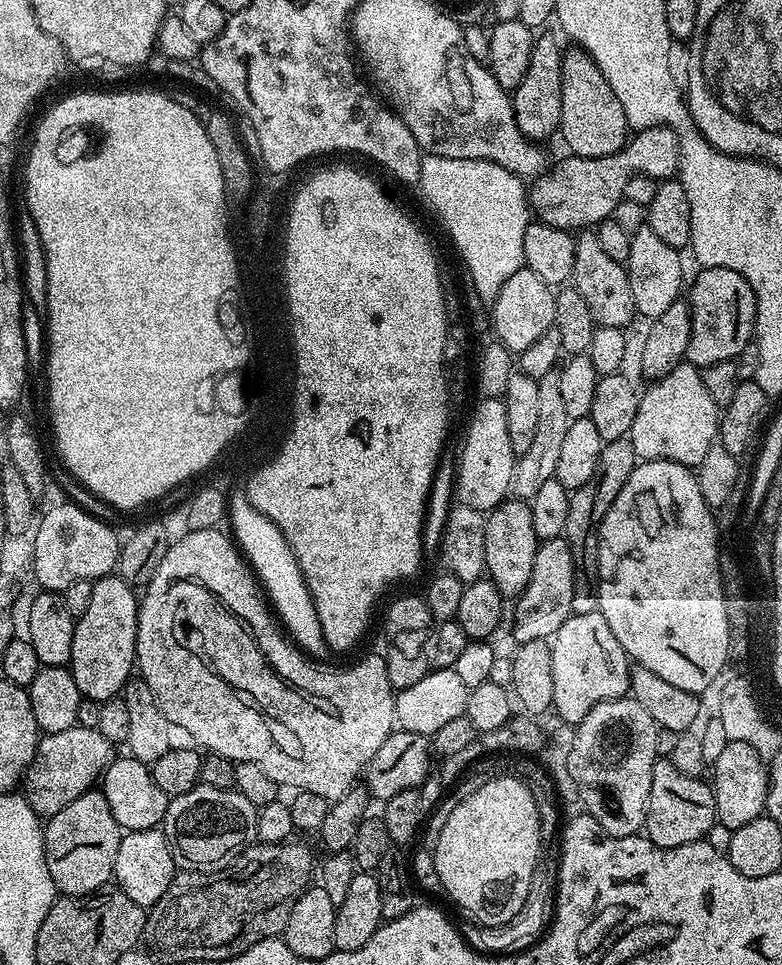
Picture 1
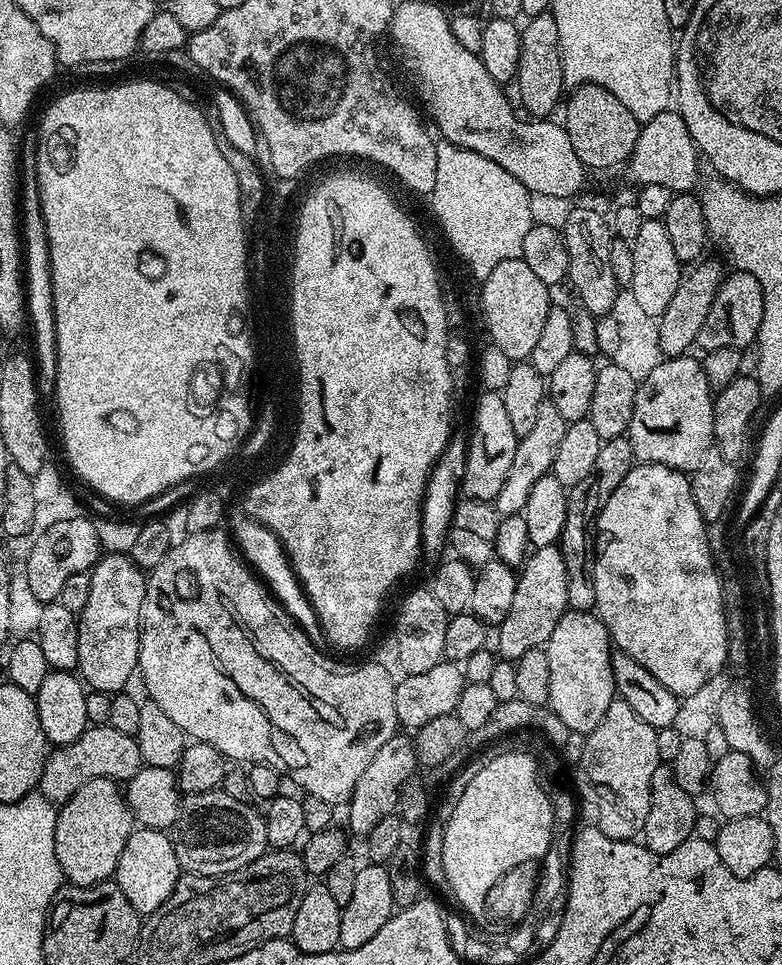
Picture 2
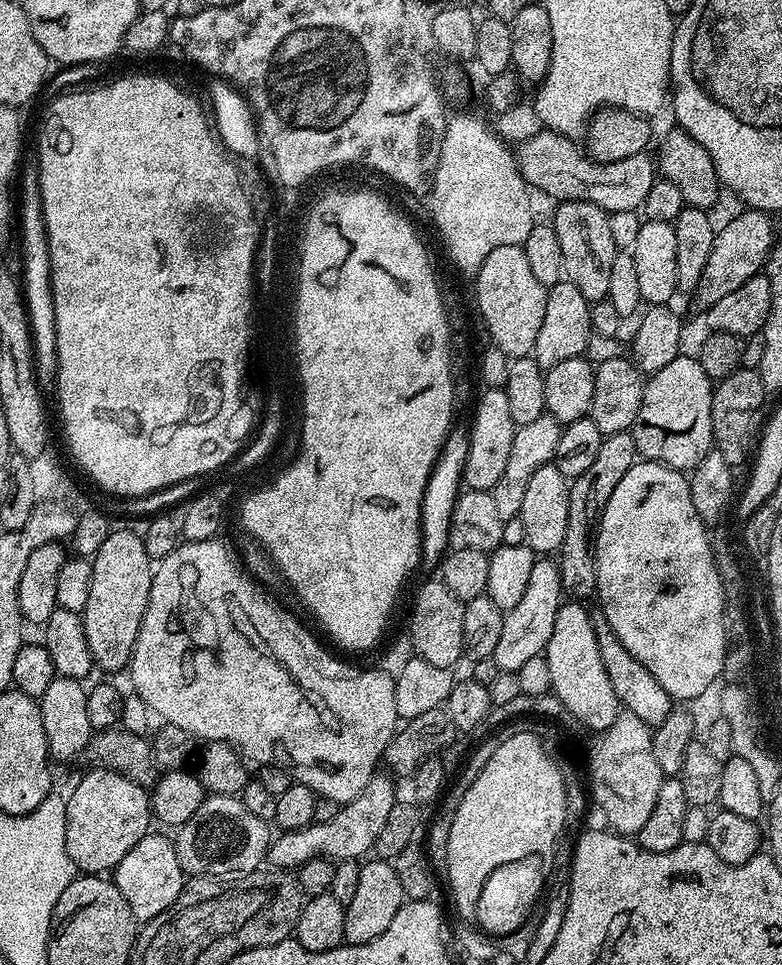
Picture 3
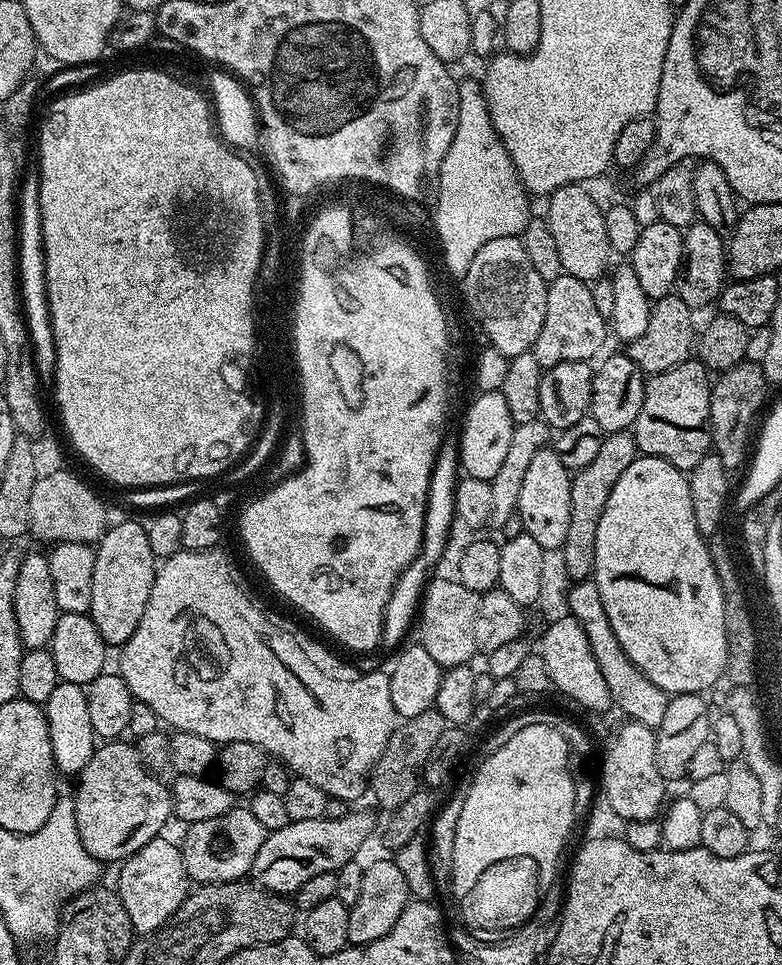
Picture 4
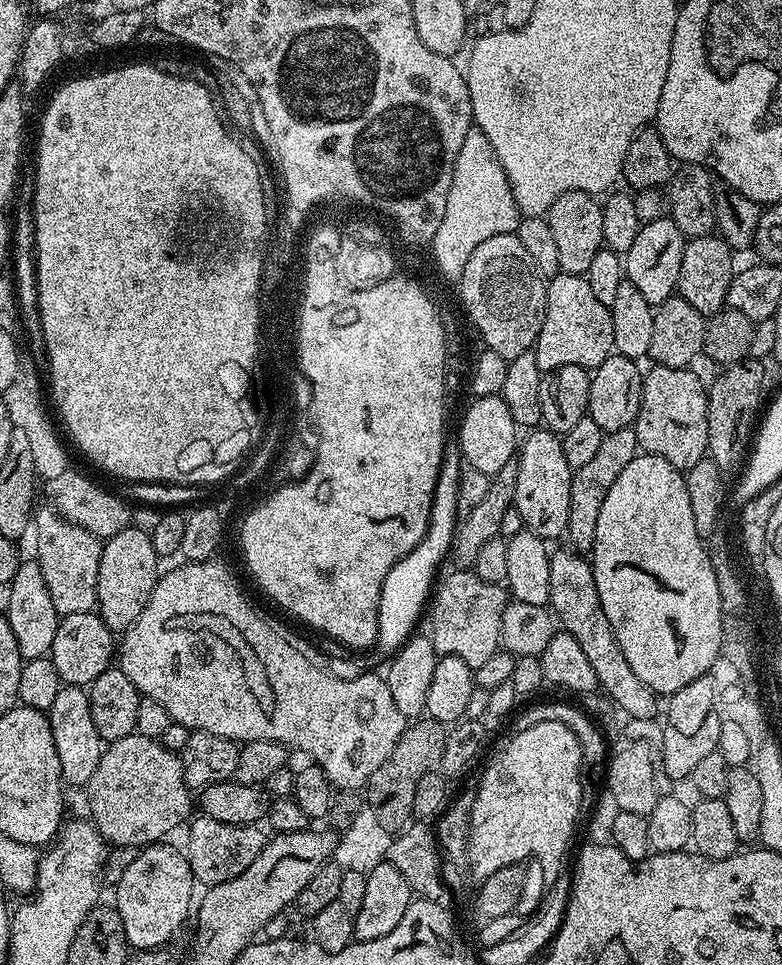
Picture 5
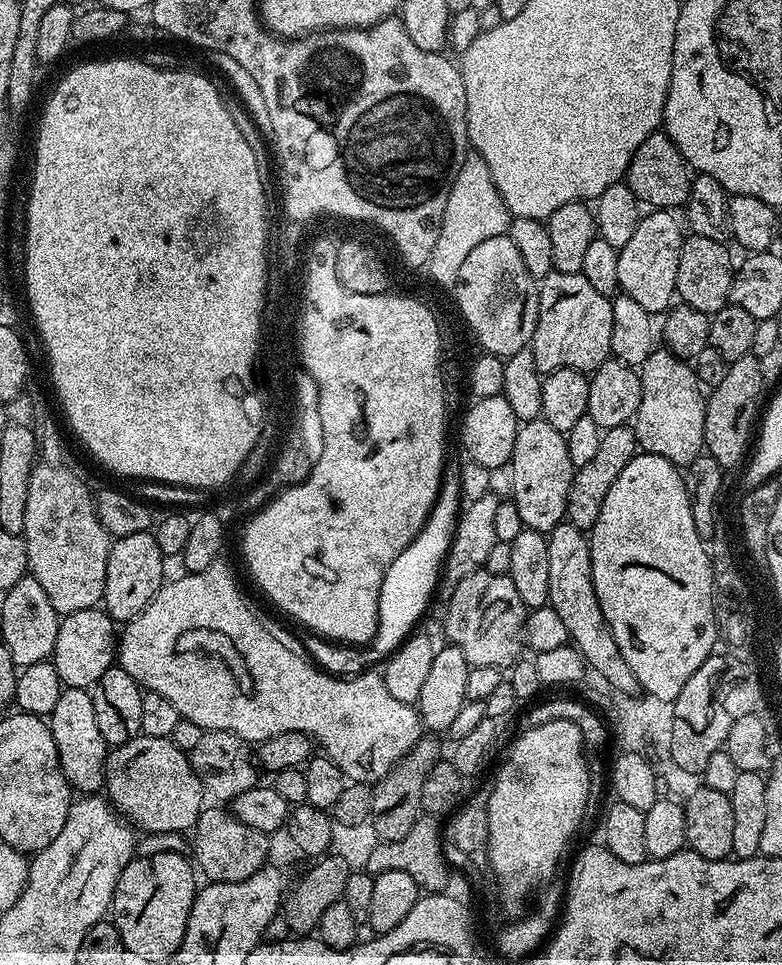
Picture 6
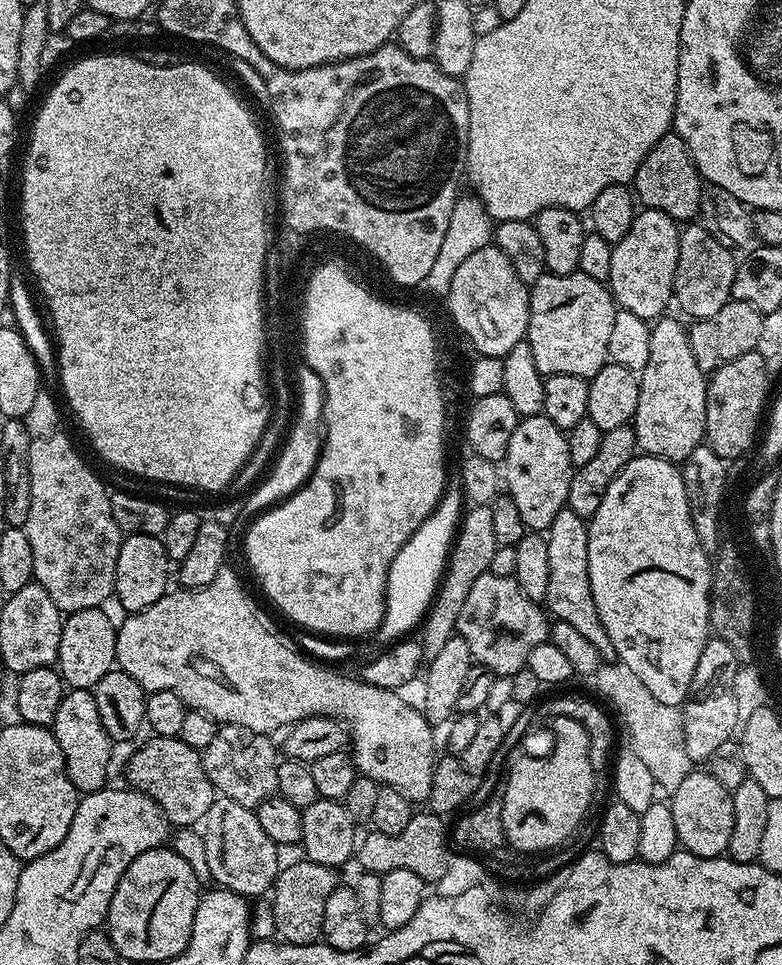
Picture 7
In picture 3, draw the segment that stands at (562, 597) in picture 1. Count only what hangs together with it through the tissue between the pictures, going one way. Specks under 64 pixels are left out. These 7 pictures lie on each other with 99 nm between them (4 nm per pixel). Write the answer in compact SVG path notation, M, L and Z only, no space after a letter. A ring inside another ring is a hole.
M536 558L526 594L522 594L518 606L504 613L502 635L498 637L498 646L494 646L494 654L491 656L501 672L517 672L529 658L541 655L549 647L550 634L554 634L554 618L558 618L563 596L559 563L552 558Z

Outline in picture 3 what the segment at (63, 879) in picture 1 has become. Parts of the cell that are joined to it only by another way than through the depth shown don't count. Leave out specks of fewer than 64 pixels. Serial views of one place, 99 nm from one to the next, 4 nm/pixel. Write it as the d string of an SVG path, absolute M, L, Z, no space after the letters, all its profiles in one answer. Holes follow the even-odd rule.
M95 766L89 769L66 796L66 852L81 873L108 874L126 858L126 854L130 854L130 850L134 850L134 842L149 835L151 828L148 827L154 824L152 802L149 789L138 786L138 782L130 782L130 778L120 772Z

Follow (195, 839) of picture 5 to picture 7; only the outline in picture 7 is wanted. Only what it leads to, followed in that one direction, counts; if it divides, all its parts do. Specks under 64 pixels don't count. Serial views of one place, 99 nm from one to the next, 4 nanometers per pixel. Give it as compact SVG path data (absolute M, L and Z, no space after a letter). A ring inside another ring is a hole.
M217 795L204 815L202 833L207 865L219 887L245 898L260 898L276 883L282 867L281 849L272 841L270 834L262 830L262 822L258 822L253 809L242 806L242 802Z

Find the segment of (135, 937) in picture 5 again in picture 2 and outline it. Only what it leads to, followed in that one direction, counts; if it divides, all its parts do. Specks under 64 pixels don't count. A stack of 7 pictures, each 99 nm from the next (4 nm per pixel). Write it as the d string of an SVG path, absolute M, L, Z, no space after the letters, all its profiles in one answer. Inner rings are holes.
M136 826L130 838L126 838L126 846L122 846L114 882L122 894L126 894L126 902L130 902L130 906L134 906L141 917L147 918L151 912L158 910L158 906L170 898L174 886L180 881L182 869L172 841L173 837L167 831Z

